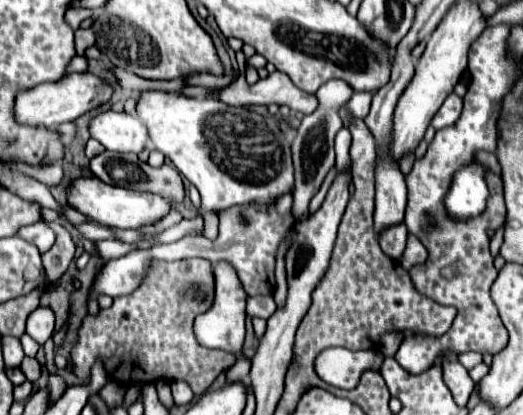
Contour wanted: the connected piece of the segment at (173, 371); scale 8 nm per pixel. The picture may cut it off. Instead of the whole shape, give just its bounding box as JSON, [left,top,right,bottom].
[69,259,237,395]

